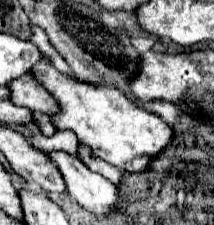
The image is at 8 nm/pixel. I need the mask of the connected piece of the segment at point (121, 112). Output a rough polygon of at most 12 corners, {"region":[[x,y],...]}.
{"region":[[46,58],[34,80],[58,98],[58,130],[122,172],[172,142],[160,116]]}

